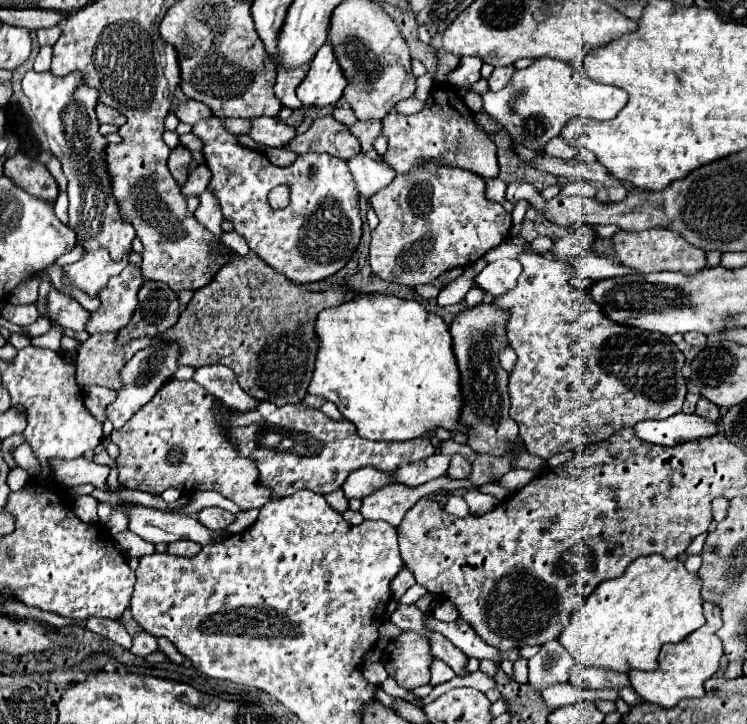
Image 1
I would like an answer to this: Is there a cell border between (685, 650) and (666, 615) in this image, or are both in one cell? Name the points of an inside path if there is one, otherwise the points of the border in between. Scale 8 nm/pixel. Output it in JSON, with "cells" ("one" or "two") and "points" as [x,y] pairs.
{"cells":"two","points":[[629,672],[633,670],[655,671],[659,667],[658,657],[665,644],[679,643],[686,639],[690,633],[703,627],[705,625],[703,602]]}

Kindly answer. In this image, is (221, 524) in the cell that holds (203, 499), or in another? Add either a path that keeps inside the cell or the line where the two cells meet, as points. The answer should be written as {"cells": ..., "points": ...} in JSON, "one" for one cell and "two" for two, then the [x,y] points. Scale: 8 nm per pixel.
{"cells":"two","points":[[195,516],[196,513],[200,513],[202,509],[213,506],[221,507],[222,509],[229,511],[230,513],[236,514]]}

